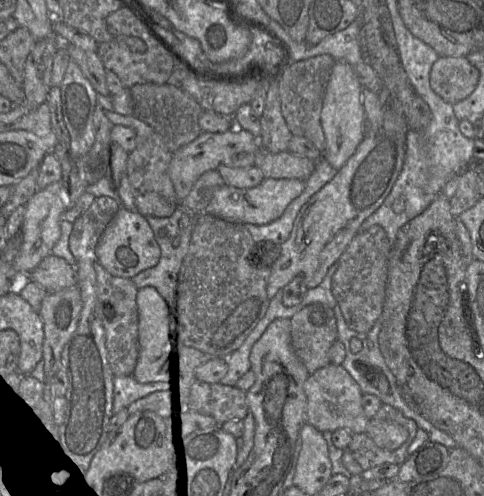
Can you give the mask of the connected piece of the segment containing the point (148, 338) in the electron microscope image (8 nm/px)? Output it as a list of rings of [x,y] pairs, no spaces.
[[[155,288],[138,289],[135,301],[138,316],[138,358],[130,376],[140,384],[171,383],[182,348],[177,324]]]

